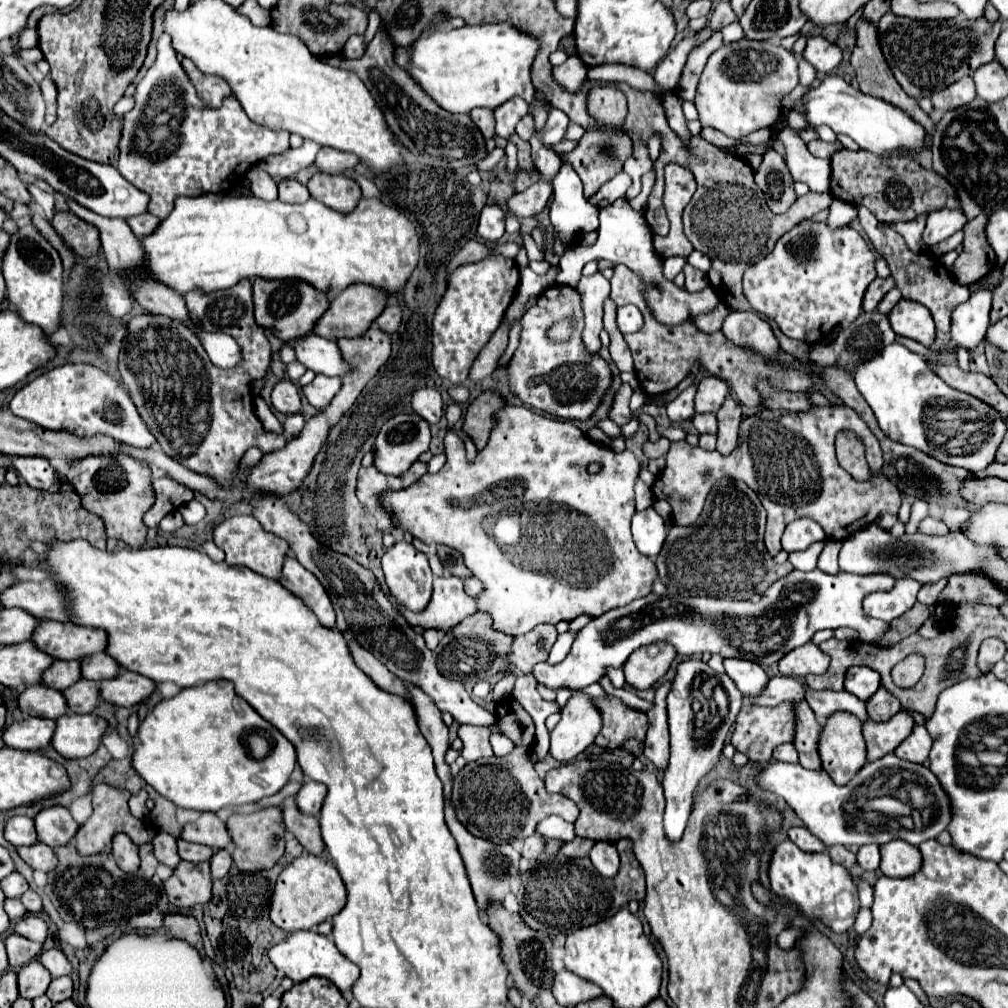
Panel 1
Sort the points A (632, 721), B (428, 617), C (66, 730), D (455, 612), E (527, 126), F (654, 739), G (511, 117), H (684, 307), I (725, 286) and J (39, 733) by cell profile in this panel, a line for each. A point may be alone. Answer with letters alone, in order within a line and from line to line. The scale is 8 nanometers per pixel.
A
B D
C
E
F
G
H
I
J

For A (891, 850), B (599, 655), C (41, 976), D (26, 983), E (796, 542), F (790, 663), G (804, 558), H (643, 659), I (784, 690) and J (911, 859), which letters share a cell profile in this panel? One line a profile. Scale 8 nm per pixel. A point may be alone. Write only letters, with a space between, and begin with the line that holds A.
A J
B
C D
E
F
G
H
I

